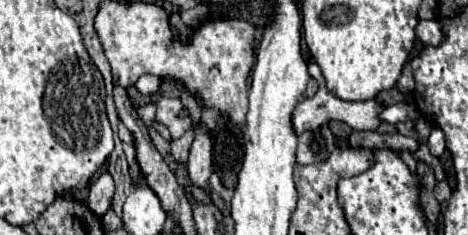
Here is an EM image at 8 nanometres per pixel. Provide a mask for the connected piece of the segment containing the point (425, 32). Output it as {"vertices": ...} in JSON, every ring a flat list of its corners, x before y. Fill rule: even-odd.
{"vertices":[[437,19,419,20,416,27,416,37,423,43,438,46,445,38,445,34]]}

